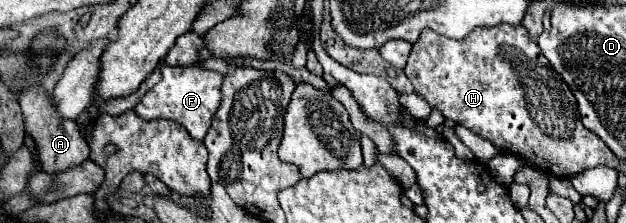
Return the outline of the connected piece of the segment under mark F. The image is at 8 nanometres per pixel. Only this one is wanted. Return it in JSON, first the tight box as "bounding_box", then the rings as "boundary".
{"bounding_box":[134,65,224,141],"boundary":[[[198,65],[162,67],[160,71],[162,71],[162,81],[158,85],[154,85],[142,97],[142,101],[134,107],[134,113],[144,121],[170,119],[170,121],[182,125],[190,133],[192,139],[204,141],[204,137],[212,125],[212,119],[214,119],[214,115],[222,103],[222,81],[224,81],[224,77],[216,71],[208,71],[208,69],[202,69]]]}

